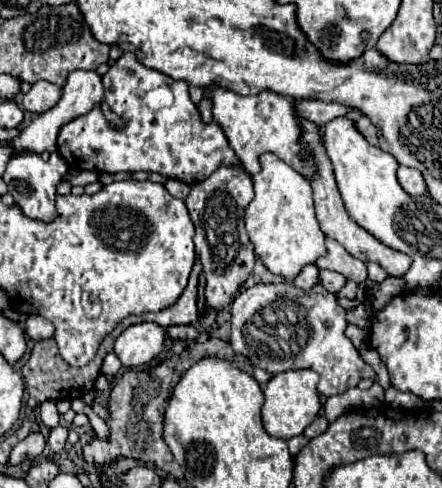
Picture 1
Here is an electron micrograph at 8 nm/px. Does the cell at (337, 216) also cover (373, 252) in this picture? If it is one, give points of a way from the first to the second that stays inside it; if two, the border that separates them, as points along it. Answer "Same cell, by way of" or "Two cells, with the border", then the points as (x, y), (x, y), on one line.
Same cell, by way of (352, 240)

